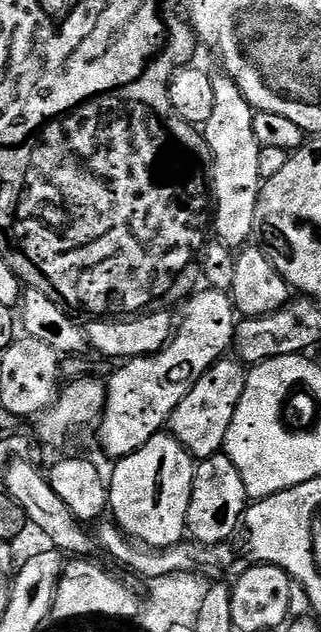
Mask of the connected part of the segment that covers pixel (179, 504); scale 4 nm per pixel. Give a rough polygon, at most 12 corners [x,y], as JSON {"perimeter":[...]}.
{"perimeter":[[170,433],[114,466],[109,511],[146,547],[184,542],[197,466]]}

